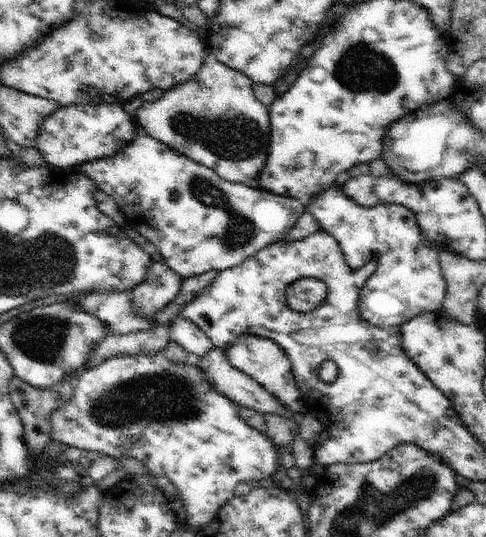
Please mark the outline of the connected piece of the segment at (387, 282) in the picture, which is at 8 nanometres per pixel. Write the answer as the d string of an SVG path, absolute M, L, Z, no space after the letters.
M336 183L317 194L307 208L321 229L331 234L351 270L360 270L376 258L375 272L358 296L358 318L377 328L399 327L425 312L440 311L447 285L439 262L440 250L421 234L415 215L406 206L389 204L373 208L357 206Z

